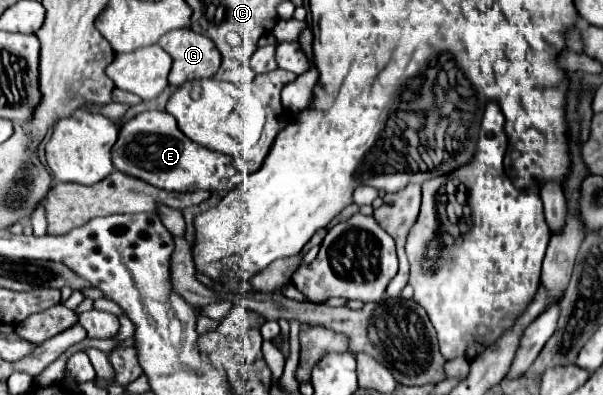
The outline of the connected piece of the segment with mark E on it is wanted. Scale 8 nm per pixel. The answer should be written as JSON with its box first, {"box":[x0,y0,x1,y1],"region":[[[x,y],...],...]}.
{"box":[113,111,243,191],"region":[[[145,111],[127,121],[119,129],[119,139],[113,145],[113,165],[131,177],[137,177],[163,191],[229,191],[237,187],[243,177],[233,159],[215,153],[203,145],[195,145],[167,111]]]}

